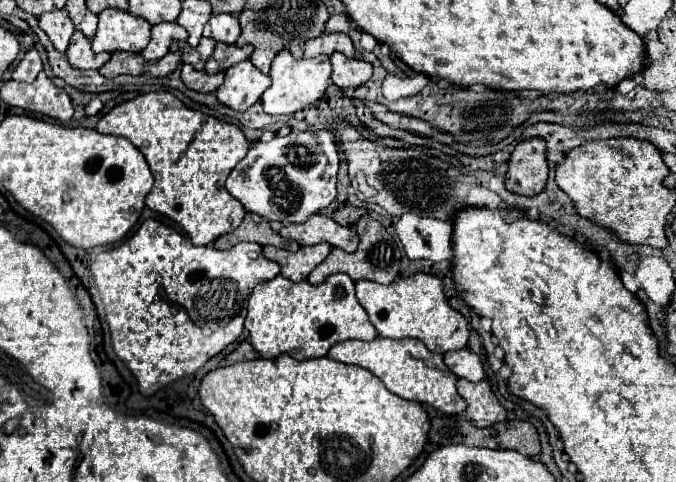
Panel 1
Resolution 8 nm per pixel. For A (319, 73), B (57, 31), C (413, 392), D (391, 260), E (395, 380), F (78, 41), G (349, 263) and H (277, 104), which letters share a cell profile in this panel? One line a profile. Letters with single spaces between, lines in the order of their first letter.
A H
B
C E
D G
F

